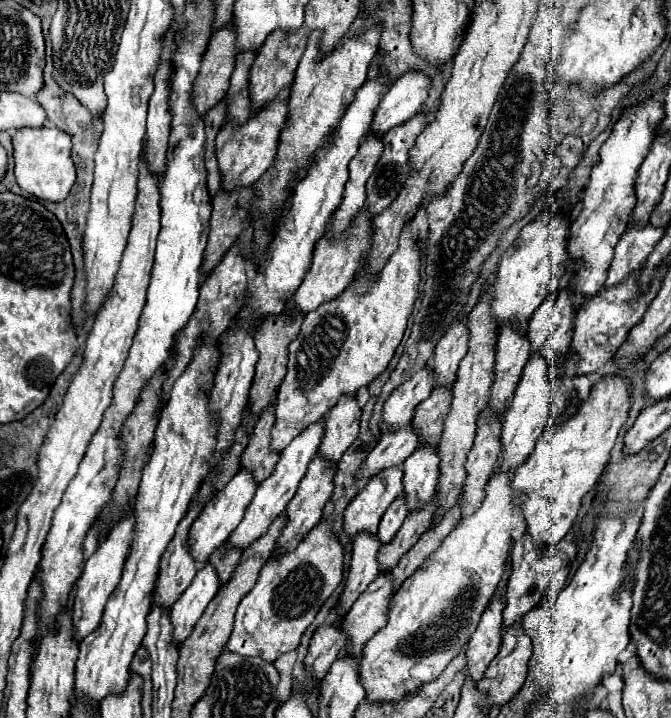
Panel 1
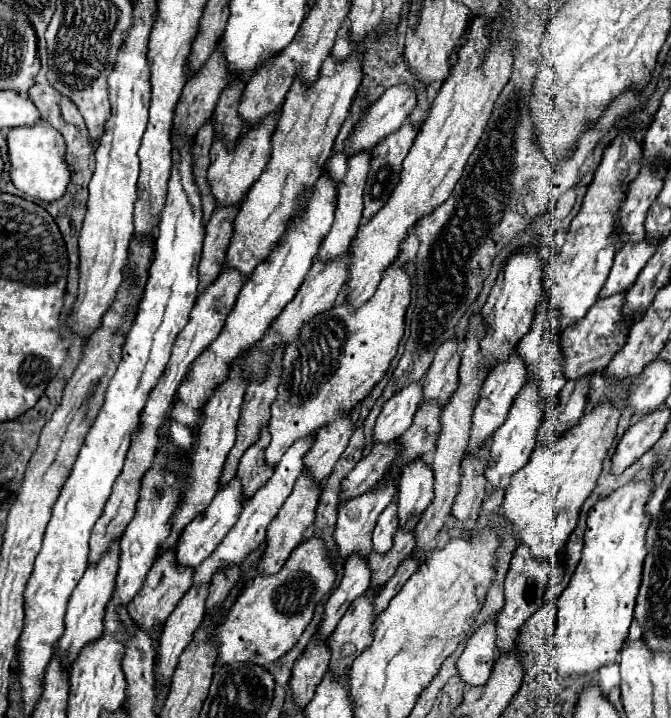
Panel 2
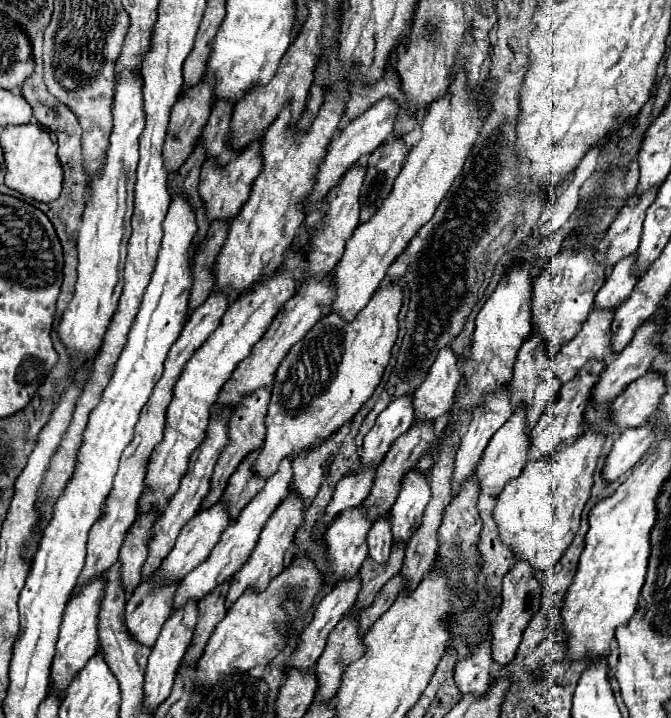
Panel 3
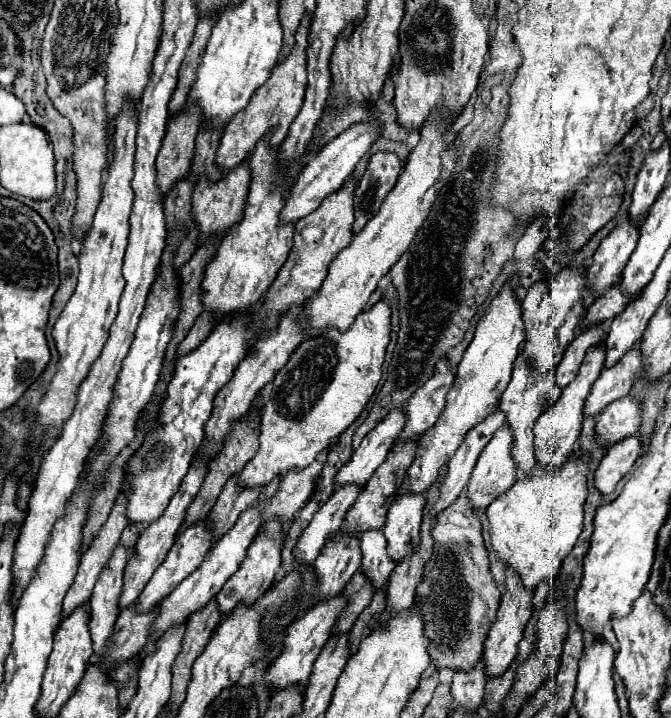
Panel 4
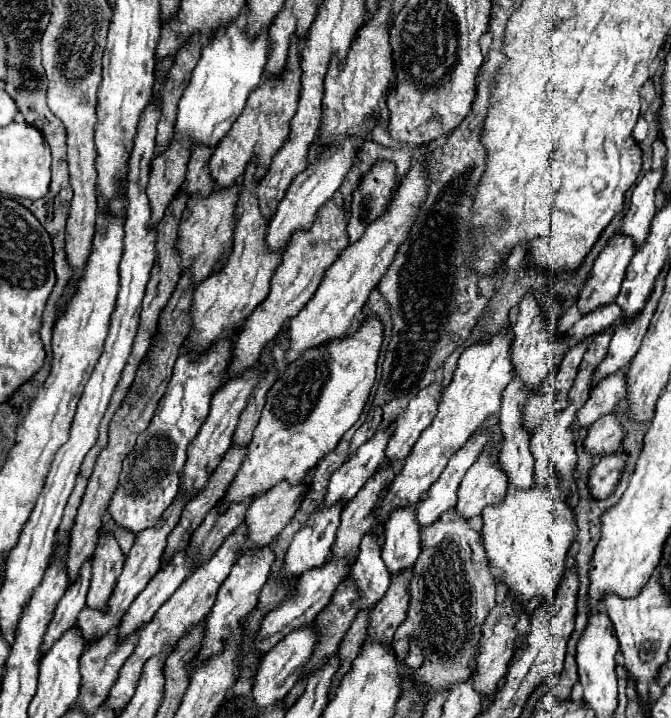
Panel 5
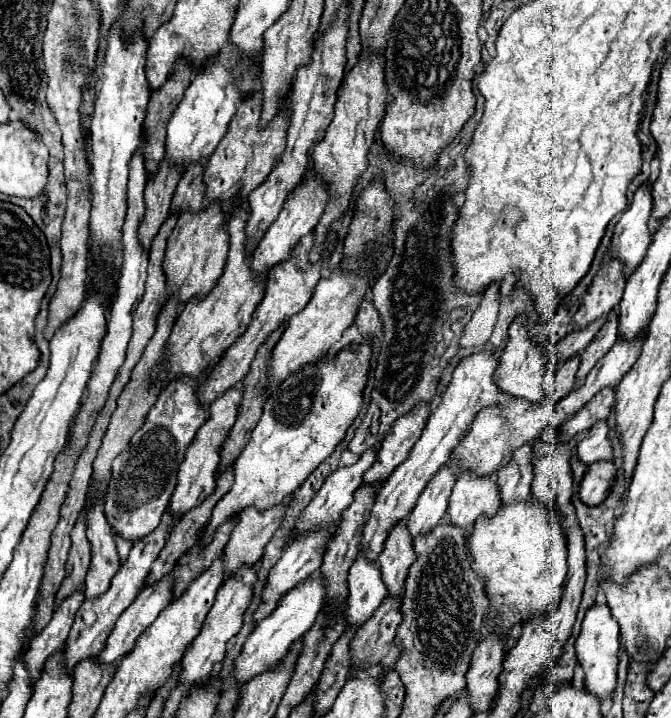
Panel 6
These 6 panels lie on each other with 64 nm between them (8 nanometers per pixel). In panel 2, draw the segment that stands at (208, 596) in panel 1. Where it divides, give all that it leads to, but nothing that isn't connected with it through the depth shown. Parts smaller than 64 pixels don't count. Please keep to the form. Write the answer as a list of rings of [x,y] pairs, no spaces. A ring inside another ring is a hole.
[[[198,584],[192,586],[184,598],[176,604],[174,612],[168,616],[166,624],[164,624],[164,632],[160,638],[160,646],[158,646],[158,666],[154,668],[156,676],[162,676],[162,680],[168,684],[176,662],[182,654],[182,650],[186,648],[186,644],[192,640],[194,630],[200,626],[202,618],[204,618],[204,606],[206,606],[206,598],[208,598],[208,590],[210,584]]]

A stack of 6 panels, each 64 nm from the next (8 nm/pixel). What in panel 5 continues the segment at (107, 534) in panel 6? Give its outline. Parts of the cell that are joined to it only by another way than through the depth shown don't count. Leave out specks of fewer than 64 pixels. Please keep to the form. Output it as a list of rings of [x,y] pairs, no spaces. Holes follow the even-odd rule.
[[[114,536],[108,540],[98,540],[96,564],[92,572],[92,584],[88,592],[88,606],[98,612],[108,612],[108,600],[116,588],[116,580],[124,566],[124,554]]]

